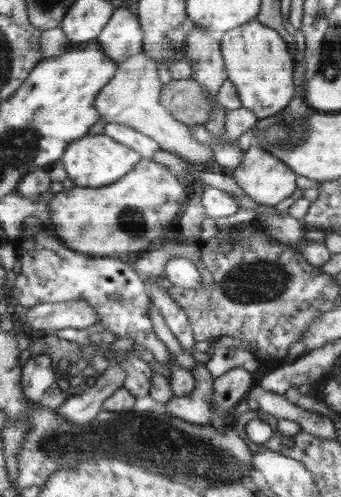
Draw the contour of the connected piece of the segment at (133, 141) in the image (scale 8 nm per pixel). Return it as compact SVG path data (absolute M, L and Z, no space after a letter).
M105 123L103 134L135 150L144 159L151 159L160 149L156 140L124 124Z

